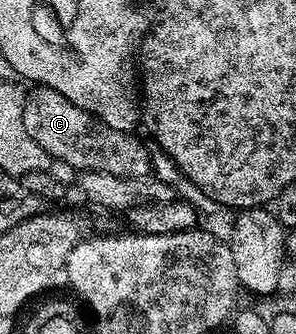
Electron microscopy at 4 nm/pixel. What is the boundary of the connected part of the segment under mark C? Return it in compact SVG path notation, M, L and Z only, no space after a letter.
M39 85L33 86L31 89L33 91L29 90L24 97L22 121L26 125L26 133L30 133L30 137L34 137L34 141L38 141L42 145L42 149L46 149L46 153L53 159L66 161L66 165L75 167L80 173L101 171L102 173L114 173L118 177L142 177L153 170L152 159L148 156L147 149L135 139L137 137L135 134L110 129L110 125L106 125L86 109L74 105L74 101L62 97L62 93L58 93L54 89Z

